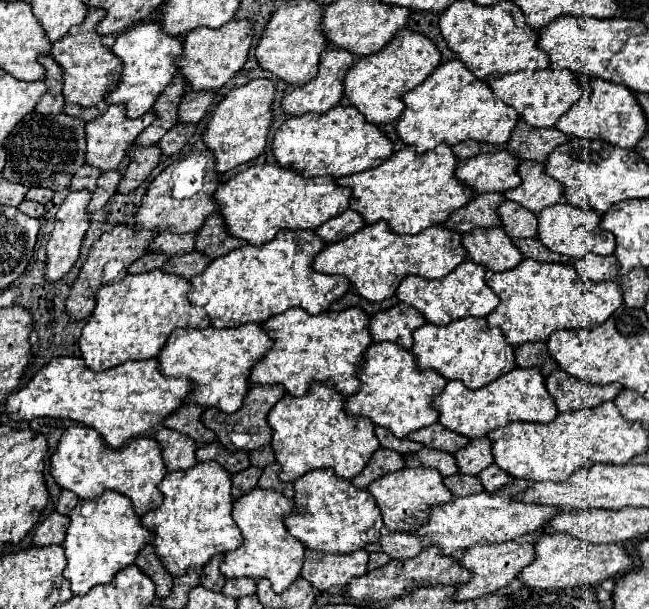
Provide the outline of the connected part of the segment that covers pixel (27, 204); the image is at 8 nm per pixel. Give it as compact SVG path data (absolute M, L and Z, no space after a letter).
M21 201L19 205L17 205L17 209L19 211L23 211L25 215L29 215L29 217L35 217L35 219L41 219L41 215L45 213L45 205L41 205L41 203L37 203L37 201Z

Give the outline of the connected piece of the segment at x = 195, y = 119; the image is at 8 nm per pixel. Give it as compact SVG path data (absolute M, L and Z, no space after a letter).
M185 93L177 109L179 123L199 123L205 117L213 99L215 99L215 93Z

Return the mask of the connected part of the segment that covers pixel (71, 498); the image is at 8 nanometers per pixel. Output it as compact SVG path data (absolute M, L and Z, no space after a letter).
M61 491L61 497L59 497L59 501L57 501L57 505L55 505L55 511L57 513L61 513L61 515L69 515L71 511L73 511L73 507L77 505L77 495L75 493L69 493L69 491Z

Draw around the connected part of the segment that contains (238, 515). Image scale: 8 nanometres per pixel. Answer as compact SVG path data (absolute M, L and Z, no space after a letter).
M255 487L251 493L235 499L233 519L243 535L243 545L235 551L227 551L221 563L221 573L225 577L265 577L271 581L275 593L283 593L301 573L305 547L289 535L283 523L283 515L293 511L293 501L275 491L265 491Z

